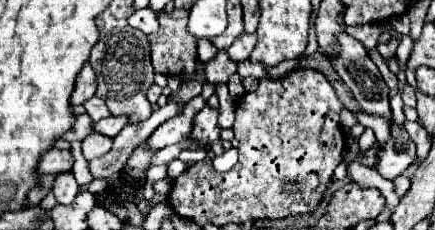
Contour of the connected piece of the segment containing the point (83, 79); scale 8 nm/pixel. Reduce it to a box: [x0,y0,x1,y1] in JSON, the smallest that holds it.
[71,63,95,105]

